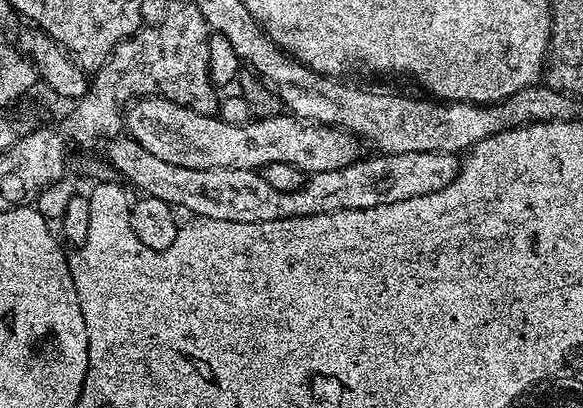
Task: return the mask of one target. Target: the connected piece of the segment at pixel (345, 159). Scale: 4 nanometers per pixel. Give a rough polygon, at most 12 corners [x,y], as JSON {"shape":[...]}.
{"shape":[[167,99],[157,115],[193,139],[195,168],[310,175],[355,162],[345,130],[292,113],[233,126]]}

